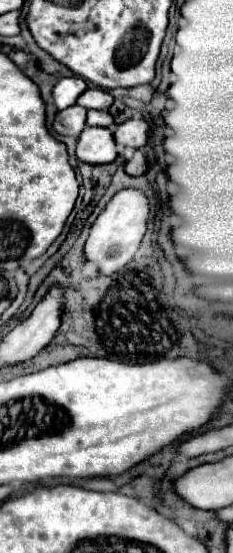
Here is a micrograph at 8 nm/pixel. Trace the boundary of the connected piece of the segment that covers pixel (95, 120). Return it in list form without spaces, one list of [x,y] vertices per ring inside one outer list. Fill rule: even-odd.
[[[88,111],[88,121],[90,127],[106,127],[112,129],[114,127],[114,119],[108,111]]]

